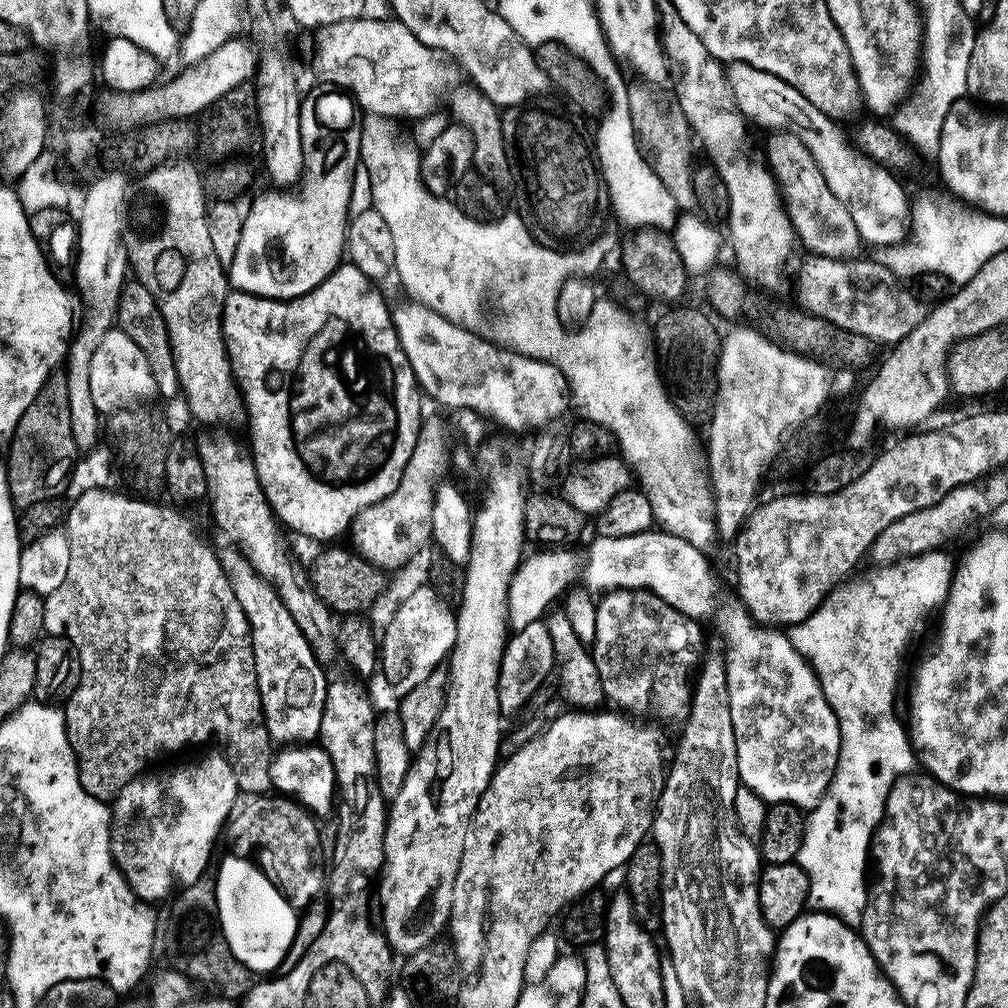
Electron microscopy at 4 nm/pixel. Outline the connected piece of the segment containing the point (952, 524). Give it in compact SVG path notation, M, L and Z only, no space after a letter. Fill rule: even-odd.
M976 486L956 488L934 507L924 511L916 511L906 518L892 523L876 540L876 547L882 550L883 556L889 561L899 557L900 552L910 553L913 557L921 556L936 549L941 549L946 542L958 537L980 514L989 515L995 507L996 500L988 492L979 492Z

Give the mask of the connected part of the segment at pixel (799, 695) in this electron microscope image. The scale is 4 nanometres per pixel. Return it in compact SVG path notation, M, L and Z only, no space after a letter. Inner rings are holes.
M724 604L716 612L716 628L720 631L720 636L724 639L724 669L726 670L726 682L728 683L728 701L730 702L730 714L734 722L734 734L738 742L738 770L740 771L740 783L749 793L758 795L769 805L793 804L795 808L813 810L818 807L820 800L828 792L832 780L836 776L836 766L839 762L840 754L840 726L830 702L823 693L823 686L813 672L811 665L800 656L798 650L791 644L789 637L783 631L775 627L765 626L757 623L753 616L745 608L744 604Z

